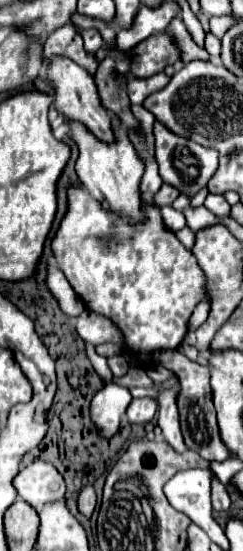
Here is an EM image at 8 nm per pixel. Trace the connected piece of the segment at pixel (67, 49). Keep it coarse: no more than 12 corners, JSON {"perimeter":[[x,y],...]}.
{"perimeter":[[73,25],[55,29],[45,45],[47,61],[67,57],[95,75],[99,61],[87,53]]}

